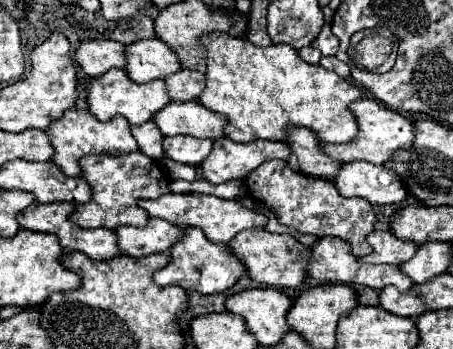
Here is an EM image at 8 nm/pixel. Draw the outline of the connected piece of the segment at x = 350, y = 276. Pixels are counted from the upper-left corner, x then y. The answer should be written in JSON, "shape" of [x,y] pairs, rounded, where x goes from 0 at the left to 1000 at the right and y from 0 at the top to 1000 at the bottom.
{"shape":[[[702,682],[702,693],[689,705],[689,745],[680,756],[680,785],[706,808],[746,808],[746,814],[799,814],[830,831],[843,831],[857,814],[870,814],[883,825],[883,837],[901,837],[914,808],[879,768],[879,762],[852,762],[852,756],[808,756],[795,751],[786,734],[773,734],[773,699],[746,682]]]}

